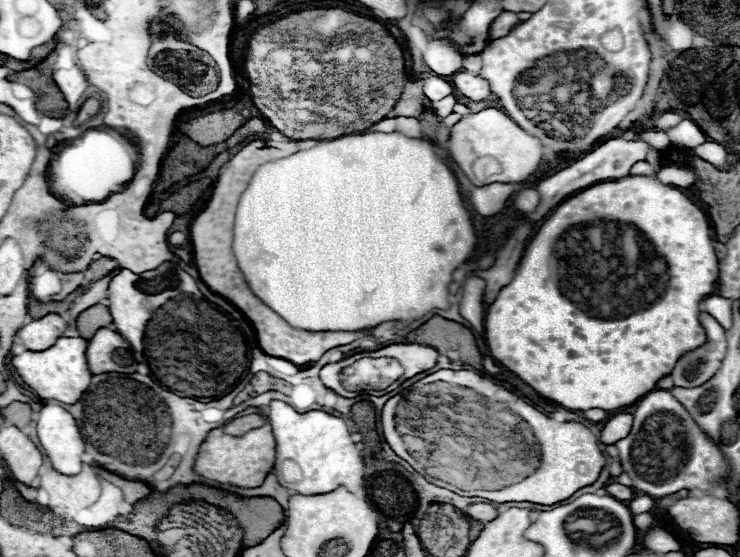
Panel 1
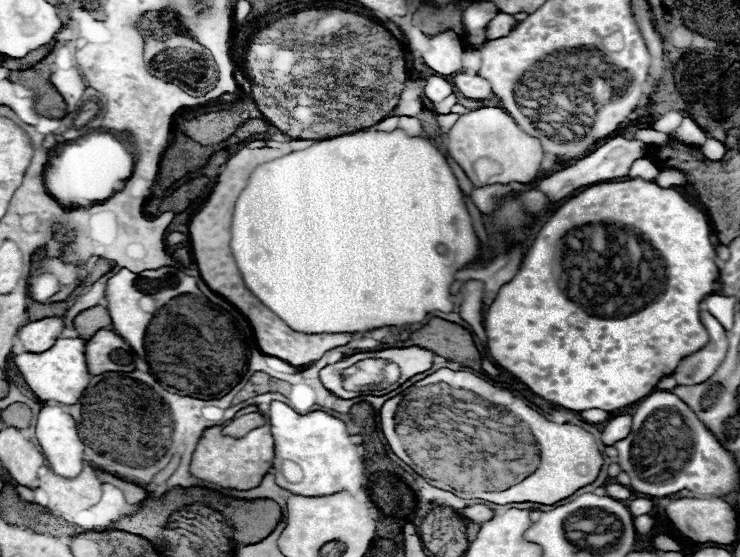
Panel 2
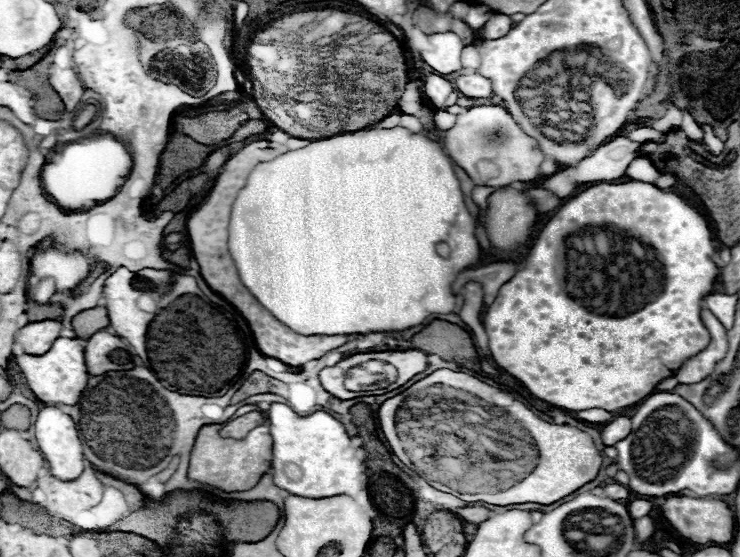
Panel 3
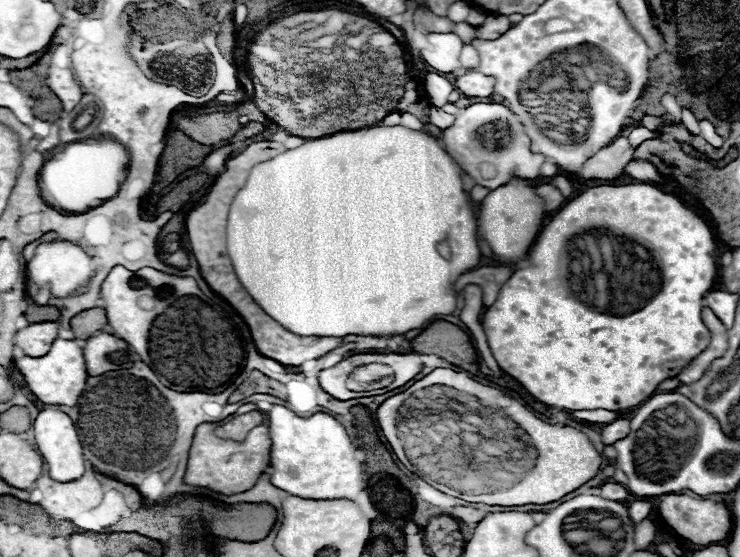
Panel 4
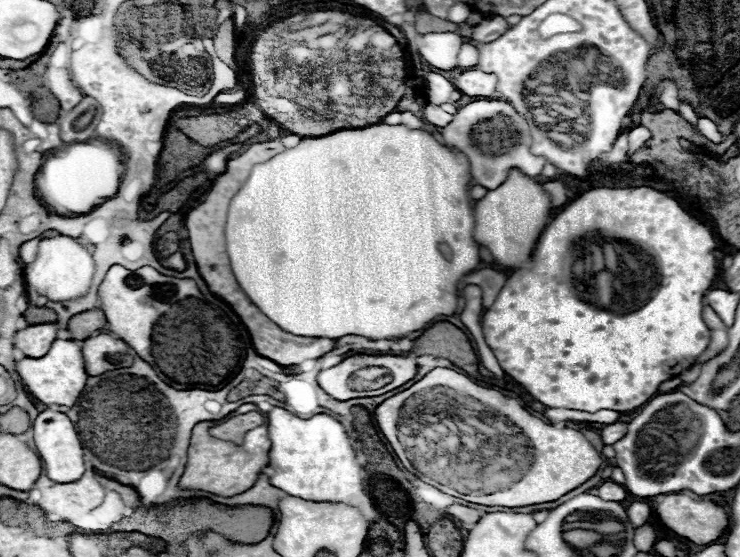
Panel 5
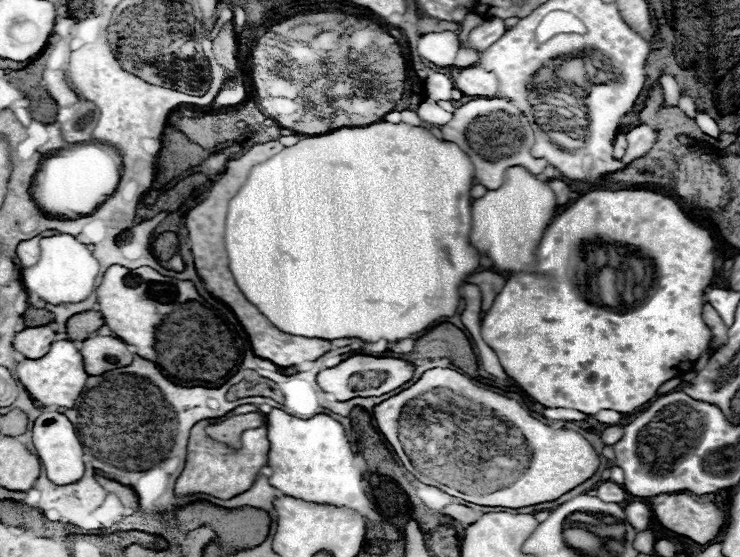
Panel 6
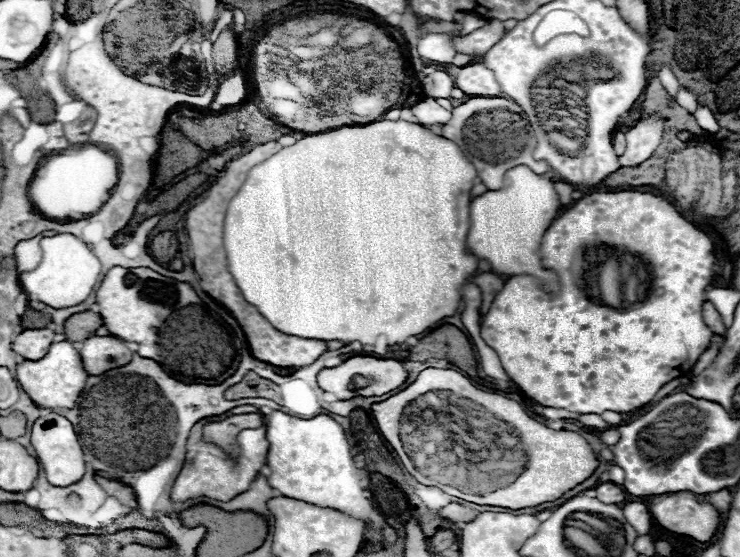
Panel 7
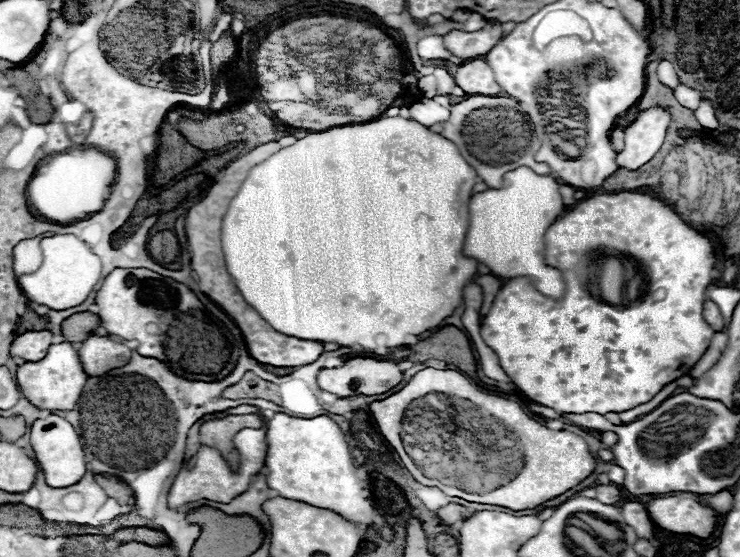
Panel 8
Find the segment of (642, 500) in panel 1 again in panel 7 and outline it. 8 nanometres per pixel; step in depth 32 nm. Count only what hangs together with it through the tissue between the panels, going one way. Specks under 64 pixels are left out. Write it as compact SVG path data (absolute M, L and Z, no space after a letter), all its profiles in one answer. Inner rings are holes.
M628 502L622 506L624 520L638 532L638 536L646 536L652 530L652 516L646 504L642 502Z

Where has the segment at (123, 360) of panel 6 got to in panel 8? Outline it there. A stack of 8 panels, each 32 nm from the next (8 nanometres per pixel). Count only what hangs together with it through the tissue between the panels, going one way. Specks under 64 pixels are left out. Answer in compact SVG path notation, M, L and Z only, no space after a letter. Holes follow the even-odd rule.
M90 336L78 350L82 368L88 376L102 376L102 372L126 366L130 362L130 354L130 348L112 340L110 336Z

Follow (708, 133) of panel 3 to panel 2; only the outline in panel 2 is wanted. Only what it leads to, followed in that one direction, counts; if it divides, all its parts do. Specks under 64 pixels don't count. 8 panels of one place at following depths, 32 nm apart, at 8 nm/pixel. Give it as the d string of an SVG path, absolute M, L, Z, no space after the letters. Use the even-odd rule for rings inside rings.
M706 134L706 142L702 144L702 152L710 160L720 160L724 156L724 144L720 140L712 138L710 134Z

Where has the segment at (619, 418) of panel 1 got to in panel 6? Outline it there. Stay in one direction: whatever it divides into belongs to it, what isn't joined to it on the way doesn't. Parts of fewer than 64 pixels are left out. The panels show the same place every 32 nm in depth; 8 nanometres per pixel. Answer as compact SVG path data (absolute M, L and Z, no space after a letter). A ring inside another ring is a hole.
M608 426L606 430L602 430L600 438L602 438L602 442L608 444L608 446L616 444L616 442L622 438L622 426Z

